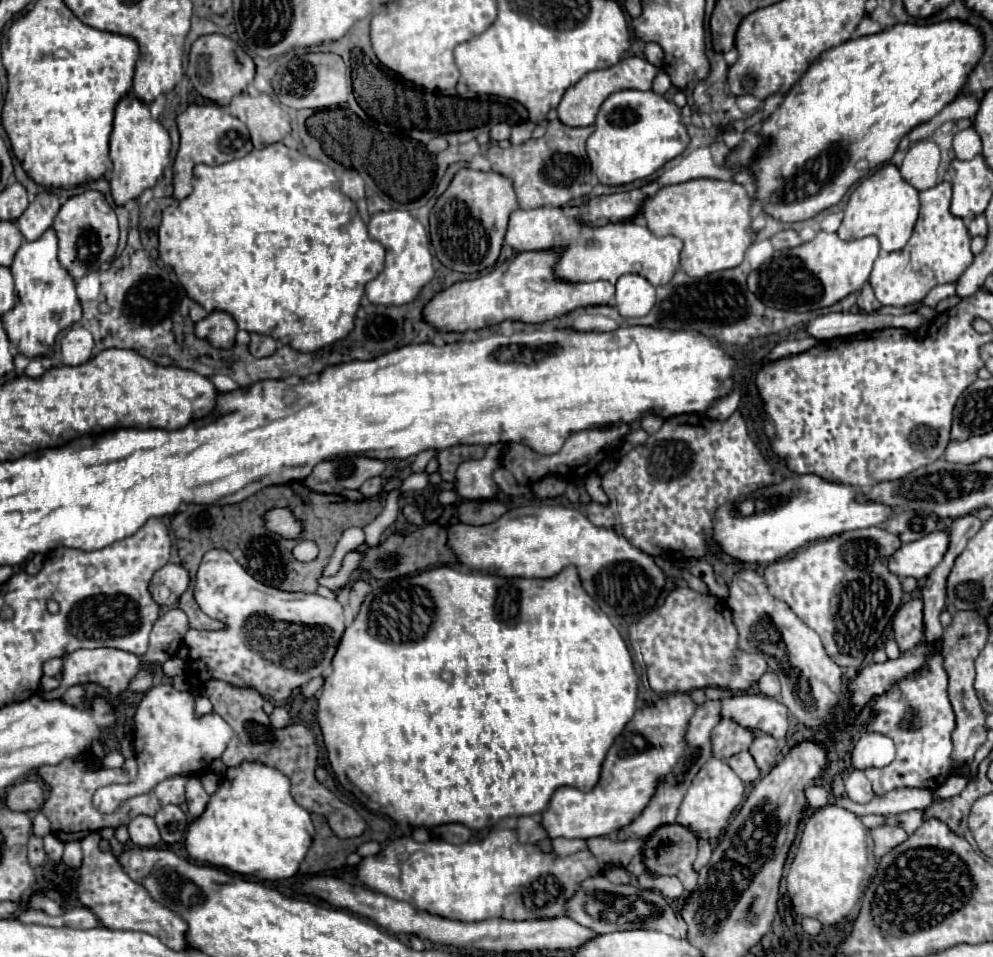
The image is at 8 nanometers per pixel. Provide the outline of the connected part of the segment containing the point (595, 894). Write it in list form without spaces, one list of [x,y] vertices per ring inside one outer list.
[[[604,875],[586,879],[582,883],[582,889],[566,903],[566,909],[568,909],[568,917],[592,929],[594,933],[610,933],[610,931],[626,931],[626,929],[656,929],[676,939],[686,937],[686,923],[676,917],[668,901],[658,891],[640,889],[636,885],[612,885]]]

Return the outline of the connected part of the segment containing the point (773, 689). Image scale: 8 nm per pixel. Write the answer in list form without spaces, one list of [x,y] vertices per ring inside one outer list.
[[[772,671],[764,673],[764,675],[760,677],[758,685],[760,685],[760,691],[762,691],[764,695],[768,695],[768,697],[778,697],[778,695],[780,695],[780,681],[778,681],[778,675],[772,673]]]

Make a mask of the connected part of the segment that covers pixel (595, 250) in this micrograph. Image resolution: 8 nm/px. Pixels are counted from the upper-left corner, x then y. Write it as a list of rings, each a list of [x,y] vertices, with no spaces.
[[[538,207],[530,211],[516,209],[510,215],[506,243],[516,253],[562,247],[566,253],[565,262],[558,262],[554,273],[557,278],[570,283],[600,279],[616,283],[616,279],[626,273],[638,273],[656,287],[666,285],[674,277],[682,251],[682,241],[678,241],[678,237],[656,237],[642,223],[624,221],[592,227],[574,217],[566,217],[560,207]]]

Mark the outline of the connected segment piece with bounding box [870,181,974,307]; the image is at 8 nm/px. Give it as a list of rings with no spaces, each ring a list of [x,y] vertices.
[[[942,181],[932,189],[920,191],[922,207],[908,245],[896,253],[880,253],[880,257],[876,259],[870,273],[870,285],[882,305],[906,307],[912,303],[920,303],[930,289],[942,283],[956,281],[972,263],[972,237],[966,229],[964,219],[950,213],[950,197],[952,187],[948,181]]]

